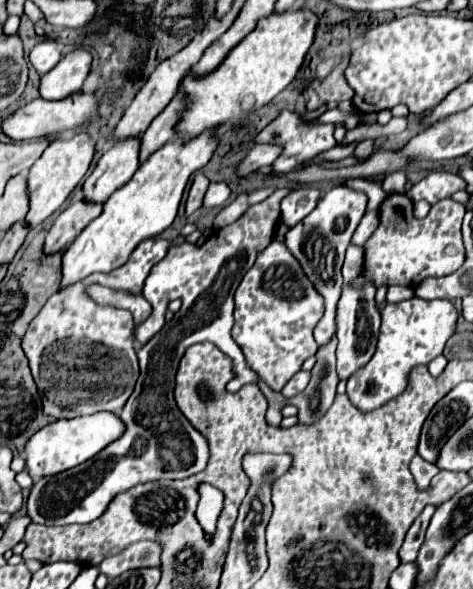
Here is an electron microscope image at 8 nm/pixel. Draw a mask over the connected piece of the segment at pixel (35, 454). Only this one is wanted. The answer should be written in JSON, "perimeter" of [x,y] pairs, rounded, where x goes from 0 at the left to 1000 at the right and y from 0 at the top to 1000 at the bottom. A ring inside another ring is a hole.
{"perimeter":[[[207,699],[195,706],[169,706],[169,710],[152,710],[152,713],[118,713],[114,720],[101,720],[89,730],[80,730],[59,747],[55,795],[72,818],[89,808],[135,801],[135,798],[156,795],[156,791],[190,781],[195,774],[203,774],[211,764],[220,764],[220,757],[245,750],[262,737],[262,730],[266,730],[266,723],[262,723],[258,710],[245,706],[241,699]]]}

